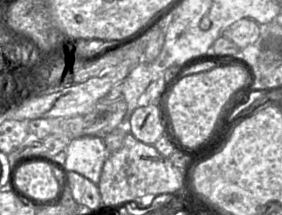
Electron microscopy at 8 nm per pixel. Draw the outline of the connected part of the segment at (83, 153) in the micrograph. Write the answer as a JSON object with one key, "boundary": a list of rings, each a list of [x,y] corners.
{"boundary":[[[81,137],[70,141],[63,165],[67,172],[74,171],[98,185],[103,165],[110,153],[104,138]]]}

